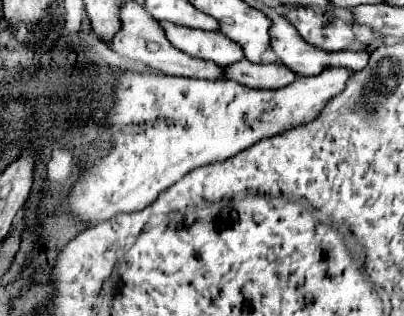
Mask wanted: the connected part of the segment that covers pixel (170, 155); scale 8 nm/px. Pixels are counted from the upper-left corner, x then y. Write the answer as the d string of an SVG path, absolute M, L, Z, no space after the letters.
M331 67L315 77L299 77L291 85L281 89L253 89L231 79L201 81L201 79L131 73L131 71L123 71L117 75L119 75L119 87L115 93L117 105L109 115L115 147L111 149L109 155L101 157L93 169L87 169L81 175L81 179L73 185L71 197L67 199L65 205L81 221L99 223L115 217L117 213L131 213L145 209L161 191L177 183L187 171L213 161L223 161L255 145L255 141L285 133L285 129L293 129L297 125L313 121L321 113L323 105L327 105L325 101L333 99L345 89L351 71L343 67Z

